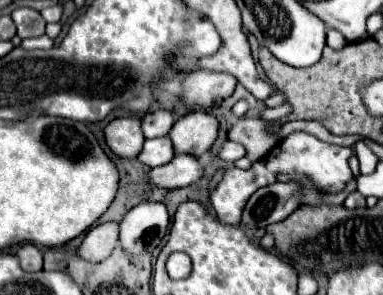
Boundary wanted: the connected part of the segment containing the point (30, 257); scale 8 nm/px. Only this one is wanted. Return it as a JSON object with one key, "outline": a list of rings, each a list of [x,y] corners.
{"outline":[[[23,244],[17,252],[17,258],[25,272],[39,272],[43,266],[43,252],[33,244]]]}

